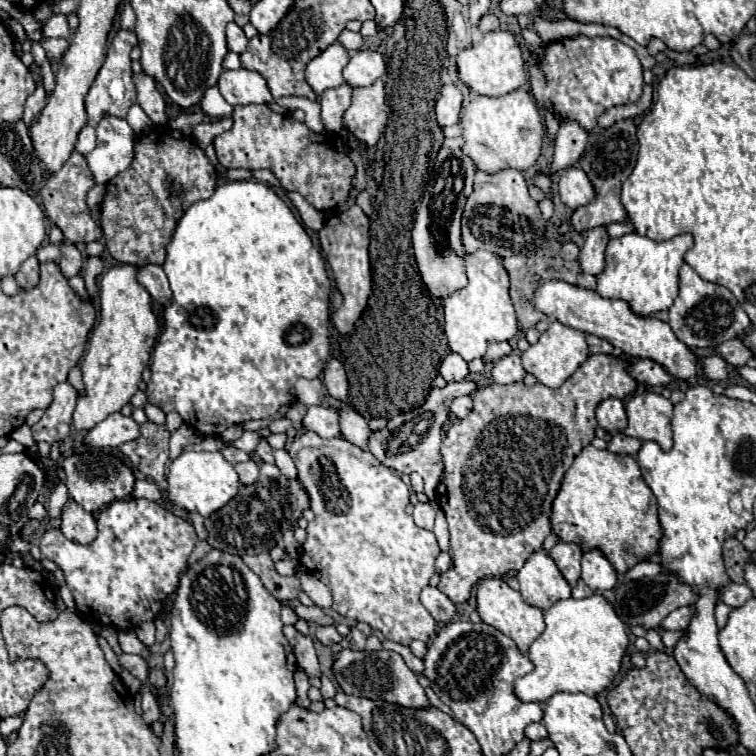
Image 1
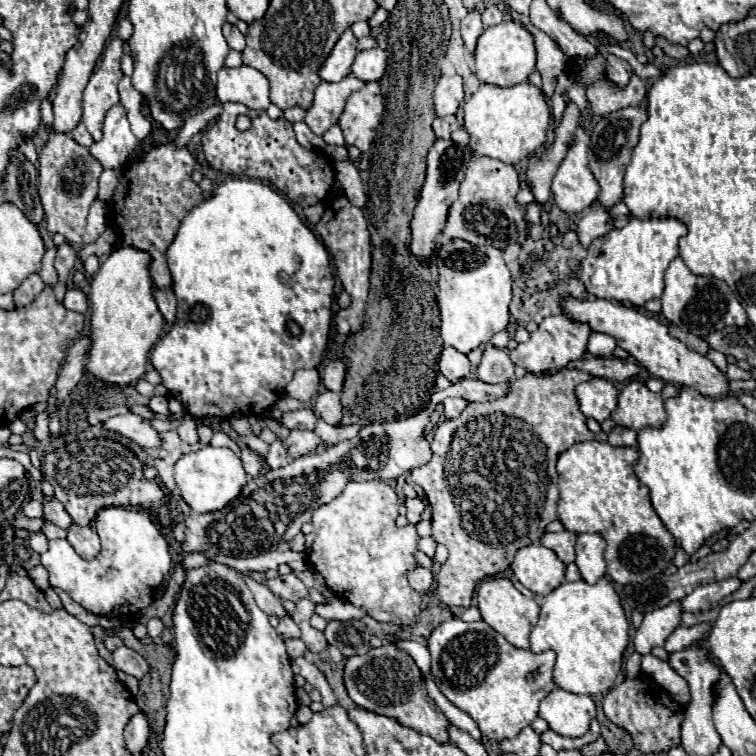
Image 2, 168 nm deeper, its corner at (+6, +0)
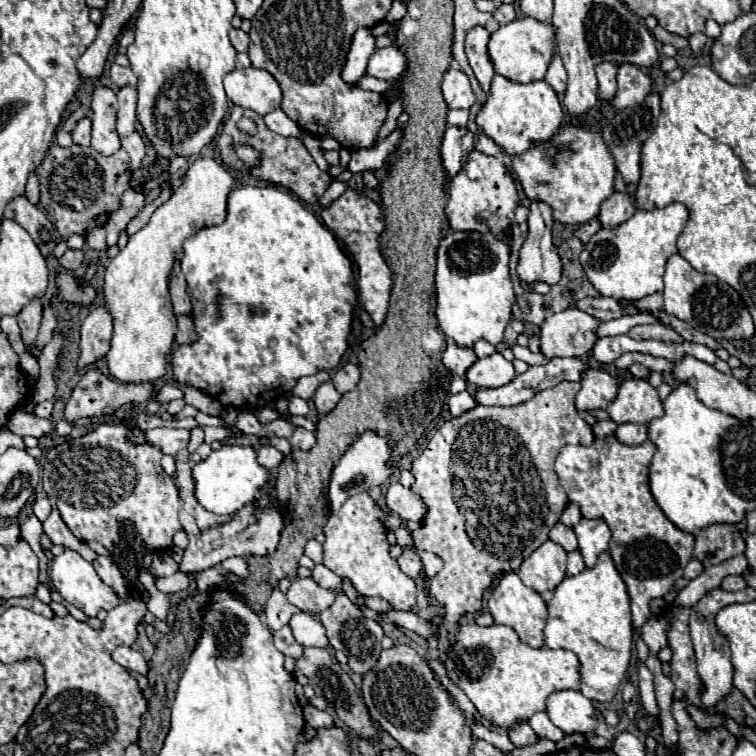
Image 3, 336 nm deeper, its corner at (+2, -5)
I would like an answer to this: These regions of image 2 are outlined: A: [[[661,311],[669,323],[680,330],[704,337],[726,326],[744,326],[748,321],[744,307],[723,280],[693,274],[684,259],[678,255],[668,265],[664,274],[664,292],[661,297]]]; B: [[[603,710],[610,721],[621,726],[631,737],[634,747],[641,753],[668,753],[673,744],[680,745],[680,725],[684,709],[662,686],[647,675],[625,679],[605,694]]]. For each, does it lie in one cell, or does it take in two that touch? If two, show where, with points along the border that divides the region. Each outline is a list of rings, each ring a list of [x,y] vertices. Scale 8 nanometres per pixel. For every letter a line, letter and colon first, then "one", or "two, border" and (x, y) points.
A: one
B: one

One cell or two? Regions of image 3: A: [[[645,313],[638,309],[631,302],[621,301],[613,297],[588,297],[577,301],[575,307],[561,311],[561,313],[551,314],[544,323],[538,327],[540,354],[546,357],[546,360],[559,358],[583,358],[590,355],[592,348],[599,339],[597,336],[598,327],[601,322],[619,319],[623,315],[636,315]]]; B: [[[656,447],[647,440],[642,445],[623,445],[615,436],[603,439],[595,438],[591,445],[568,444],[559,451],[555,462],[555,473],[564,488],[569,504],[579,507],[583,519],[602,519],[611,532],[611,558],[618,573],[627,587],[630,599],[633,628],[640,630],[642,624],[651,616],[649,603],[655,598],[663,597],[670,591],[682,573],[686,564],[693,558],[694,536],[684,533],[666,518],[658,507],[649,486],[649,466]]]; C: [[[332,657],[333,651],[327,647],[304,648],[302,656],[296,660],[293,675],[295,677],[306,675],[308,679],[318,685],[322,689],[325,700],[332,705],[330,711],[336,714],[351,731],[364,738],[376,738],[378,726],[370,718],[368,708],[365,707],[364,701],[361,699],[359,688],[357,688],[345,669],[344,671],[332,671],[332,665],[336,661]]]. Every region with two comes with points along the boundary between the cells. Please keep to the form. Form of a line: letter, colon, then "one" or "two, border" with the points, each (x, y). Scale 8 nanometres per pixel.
A: two, border (574, 307), (584, 310), (600, 322)
B: one
C: one

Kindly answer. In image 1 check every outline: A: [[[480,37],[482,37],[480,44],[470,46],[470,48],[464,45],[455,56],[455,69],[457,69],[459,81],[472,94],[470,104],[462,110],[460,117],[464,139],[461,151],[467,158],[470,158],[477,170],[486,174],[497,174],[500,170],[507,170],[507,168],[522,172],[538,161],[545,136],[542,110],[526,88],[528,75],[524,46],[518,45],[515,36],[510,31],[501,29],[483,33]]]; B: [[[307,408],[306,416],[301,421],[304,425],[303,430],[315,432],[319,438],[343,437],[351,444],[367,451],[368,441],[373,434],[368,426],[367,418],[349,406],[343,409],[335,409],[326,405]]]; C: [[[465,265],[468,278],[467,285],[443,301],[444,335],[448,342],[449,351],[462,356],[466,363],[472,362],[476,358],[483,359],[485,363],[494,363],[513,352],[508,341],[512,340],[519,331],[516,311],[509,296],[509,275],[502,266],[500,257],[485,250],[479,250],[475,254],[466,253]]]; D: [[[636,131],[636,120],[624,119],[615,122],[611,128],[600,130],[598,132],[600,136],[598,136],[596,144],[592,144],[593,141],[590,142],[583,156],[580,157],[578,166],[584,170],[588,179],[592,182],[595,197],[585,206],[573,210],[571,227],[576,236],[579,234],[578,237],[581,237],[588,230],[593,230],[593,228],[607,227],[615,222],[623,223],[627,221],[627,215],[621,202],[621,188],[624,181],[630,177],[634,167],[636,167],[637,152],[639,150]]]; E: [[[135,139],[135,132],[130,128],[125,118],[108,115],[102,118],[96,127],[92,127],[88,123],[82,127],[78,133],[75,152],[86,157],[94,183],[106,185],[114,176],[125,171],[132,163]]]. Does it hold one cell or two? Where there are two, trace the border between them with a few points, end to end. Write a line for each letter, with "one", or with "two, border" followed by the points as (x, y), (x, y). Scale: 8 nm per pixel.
A: two, border (525, 88), (520, 87), (497, 96), (472, 95)
B: two, border (339, 409), (339, 423), (341, 436)
C: two, border (507, 341), (492, 342), (484, 352), (483, 358)
D: one
E: two, border (95, 127), (95, 146), (85, 156)

